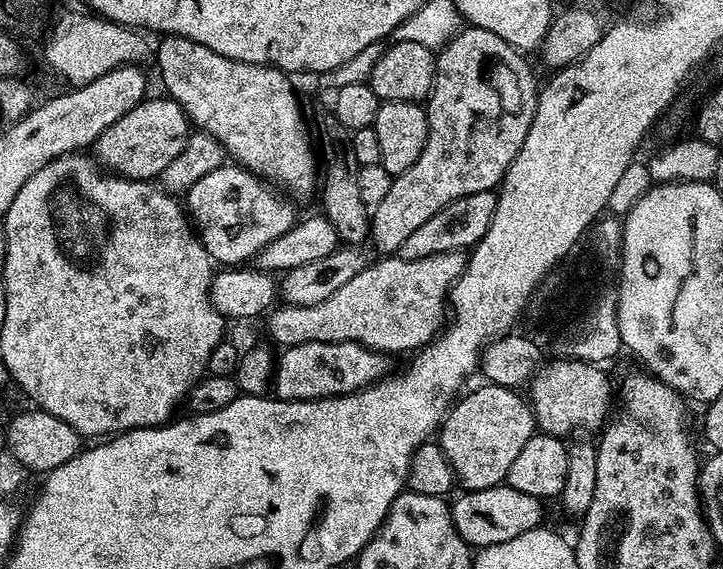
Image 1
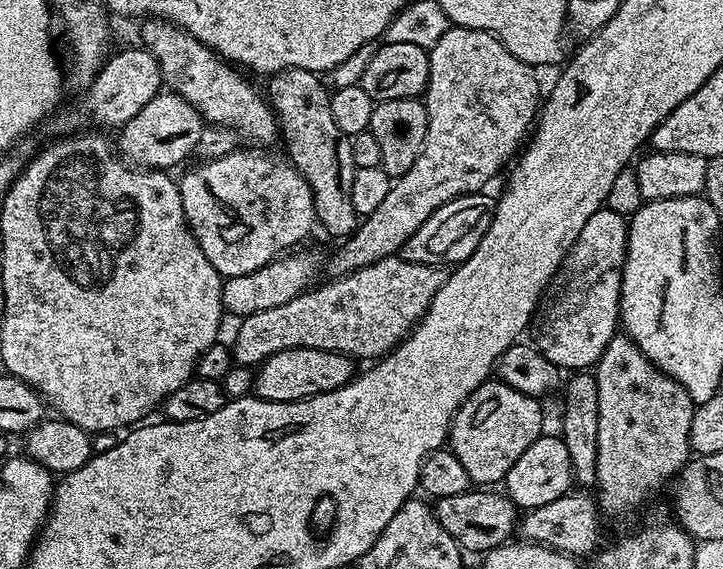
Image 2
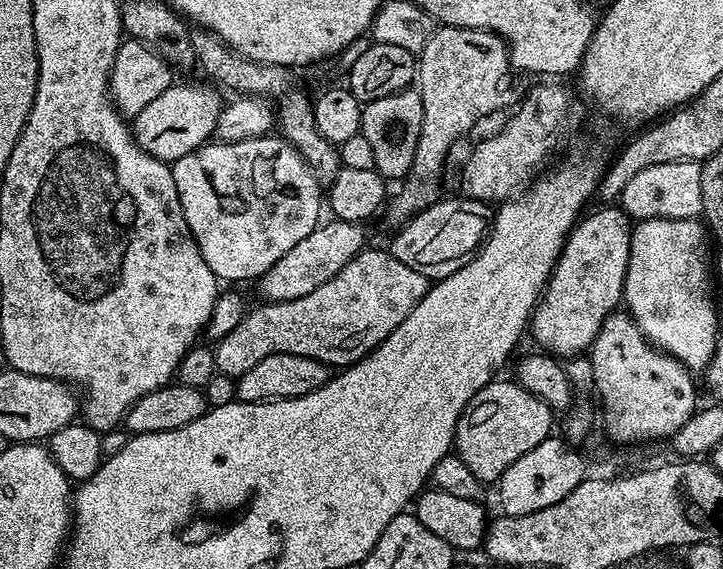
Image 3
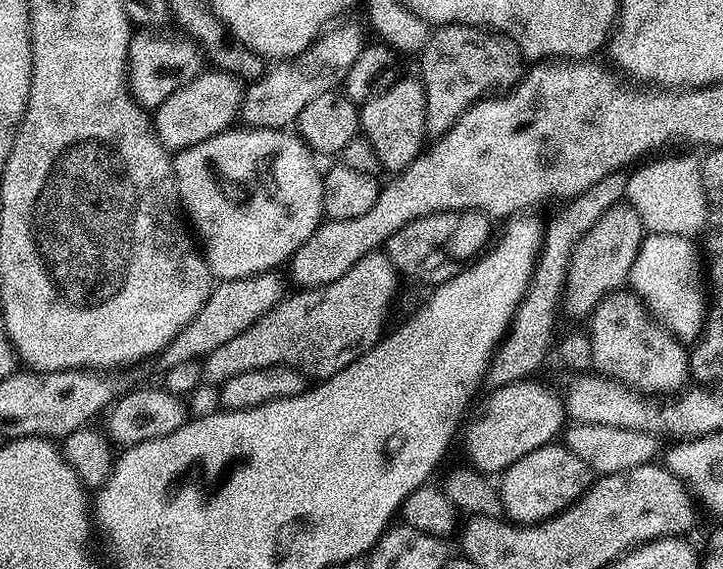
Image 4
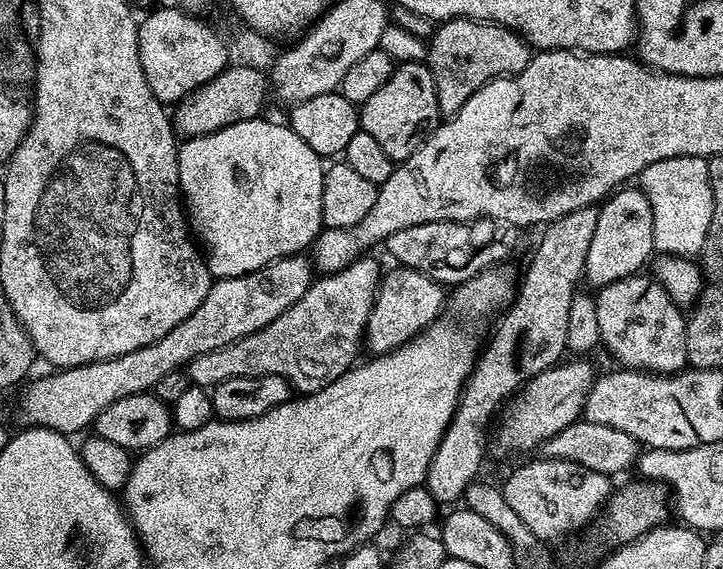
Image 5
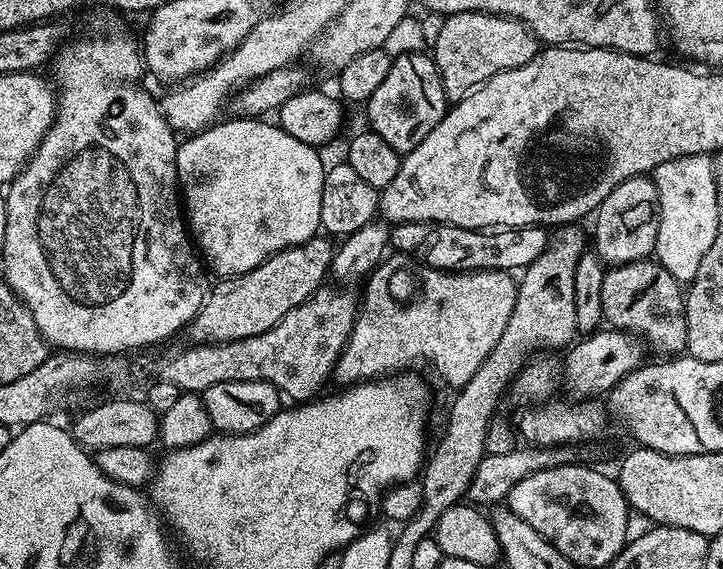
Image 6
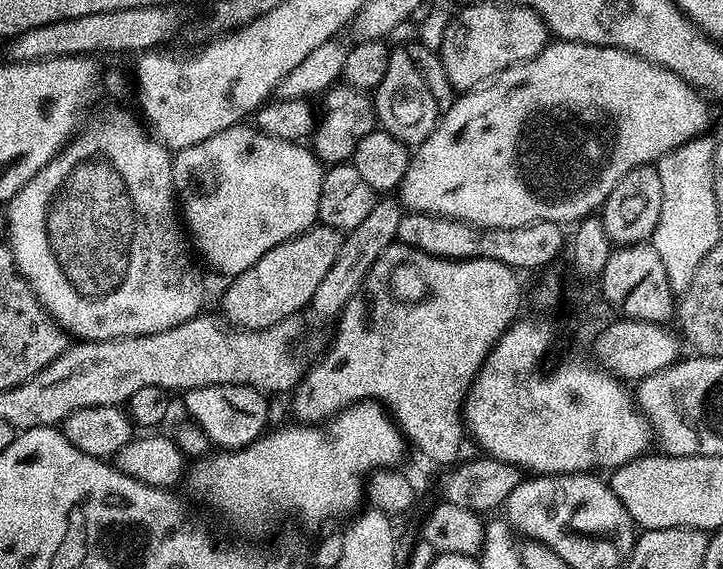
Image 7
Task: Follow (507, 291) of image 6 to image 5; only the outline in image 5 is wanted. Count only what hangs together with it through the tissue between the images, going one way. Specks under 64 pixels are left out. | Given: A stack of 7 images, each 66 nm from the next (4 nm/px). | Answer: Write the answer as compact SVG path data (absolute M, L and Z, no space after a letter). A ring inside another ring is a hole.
M399 266L383 273L380 287L376 289L376 302L368 319L366 348L369 353L393 352L419 332L430 327L440 319L446 308L446 288L418 270ZM444 308L444 309L443 309Z

